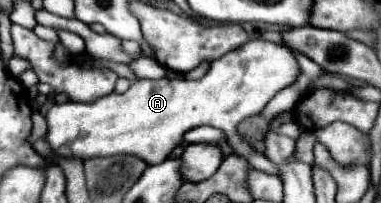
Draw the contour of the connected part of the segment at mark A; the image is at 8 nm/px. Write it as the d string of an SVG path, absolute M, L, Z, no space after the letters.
M250 40L244 46L224 54L222 58L214 60L210 64L210 70L206 72L204 78L190 82L190 80L138 80L134 82L124 94L108 94L96 102L90 104L80 104L80 102L64 102L64 104L54 104L48 114L48 134L46 134L46 142L48 148L52 150L52 154L56 158L96 158L96 156L116 156L116 154L136 154L138 158L142 158L148 164L160 164L164 162L174 146L178 146L182 142L182 136L198 126L214 126L224 130L224 134L230 140L230 146L244 156L252 168L280 176L280 170L276 164L270 164L270 160L266 160L260 154L250 154L250 148L242 144L240 136L234 136L236 126L254 114L260 114L264 110L264 106L274 98L276 92L280 92L282 88L290 86L300 74L300 66L298 60L294 56L292 50L288 50L282 44L274 44L274 42L260 42L260 40Z

